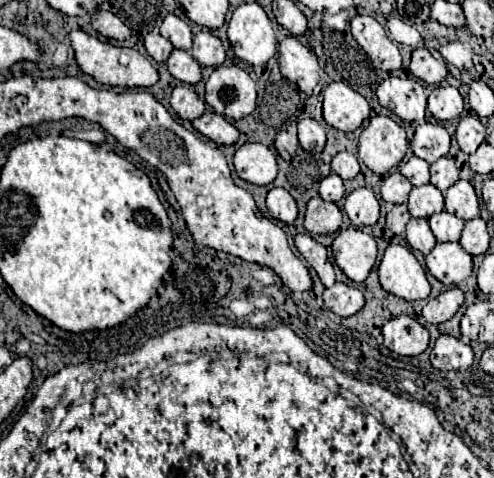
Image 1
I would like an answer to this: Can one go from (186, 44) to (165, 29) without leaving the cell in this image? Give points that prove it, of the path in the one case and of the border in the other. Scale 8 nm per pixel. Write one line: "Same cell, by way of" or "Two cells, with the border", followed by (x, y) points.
Same cell, by way of (177, 37)

